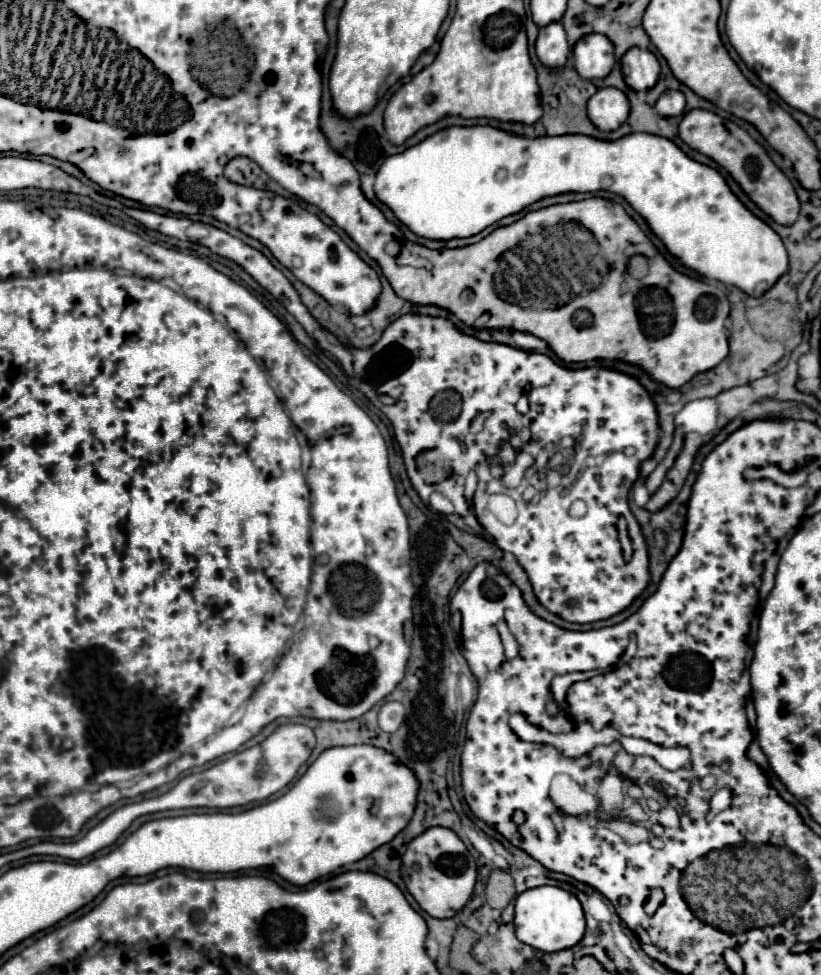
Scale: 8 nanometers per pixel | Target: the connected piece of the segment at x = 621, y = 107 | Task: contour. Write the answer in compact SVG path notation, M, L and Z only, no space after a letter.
M616 87L598 89L588 101L588 117L600 131L618 129L630 113L628 97Z

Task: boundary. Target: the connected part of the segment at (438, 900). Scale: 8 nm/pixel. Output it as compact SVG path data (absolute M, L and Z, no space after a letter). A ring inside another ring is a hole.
M430 827L410 841L402 857L402 879L422 911L436 919L454 917L470 899L476 883L476 861L462 839L446 827Z

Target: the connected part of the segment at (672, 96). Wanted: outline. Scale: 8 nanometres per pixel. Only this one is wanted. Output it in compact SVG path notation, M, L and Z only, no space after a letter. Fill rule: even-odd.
M664 91L656 101L656 111L662 117L674 117L684 111L684 105L686 105L686 99L680 91Z

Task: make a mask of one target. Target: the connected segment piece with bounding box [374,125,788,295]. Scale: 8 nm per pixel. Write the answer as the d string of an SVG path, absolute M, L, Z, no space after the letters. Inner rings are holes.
M490 125L450 127L402 153L386 157L374 183L376 197L386 203L410 231L428 239L470 237L542 197L598 189L622 195L634 211L648 221L650 229L664 241L674 257L708 279L730 283L748 295L756 295L758 285L772 287L788 269L788 255L778 233L742 205L716 169L690 159L666 137L650 133L630 133L616 141L602 141L588 135L524 137Z

